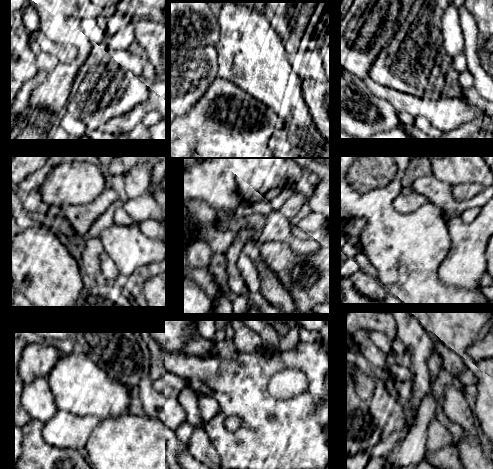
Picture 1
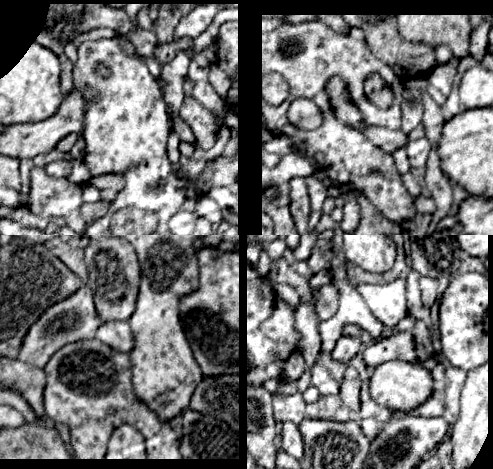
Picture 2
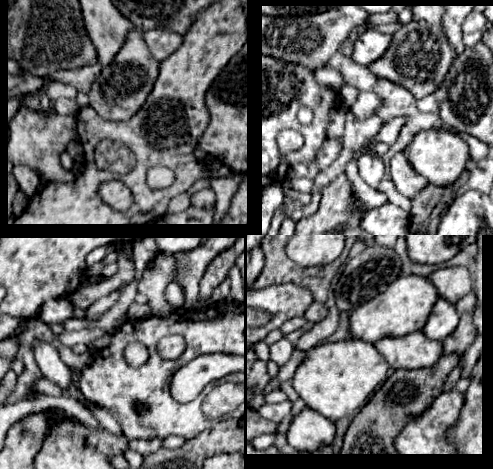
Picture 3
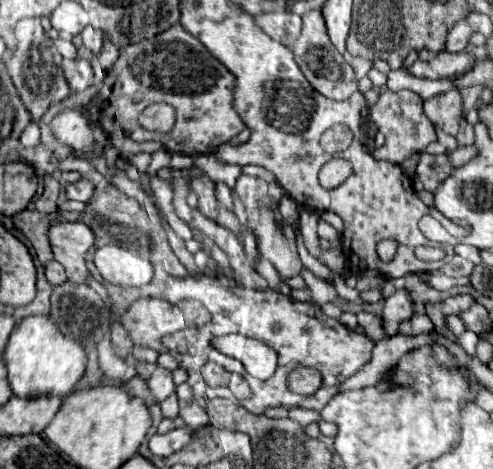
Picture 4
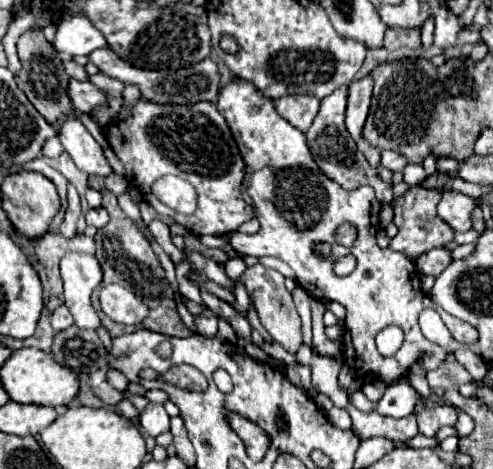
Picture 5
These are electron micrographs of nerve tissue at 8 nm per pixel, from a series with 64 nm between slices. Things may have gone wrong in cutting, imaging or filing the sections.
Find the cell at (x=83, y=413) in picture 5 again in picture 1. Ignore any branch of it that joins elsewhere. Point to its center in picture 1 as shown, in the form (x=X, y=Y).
(x=135, y=455)

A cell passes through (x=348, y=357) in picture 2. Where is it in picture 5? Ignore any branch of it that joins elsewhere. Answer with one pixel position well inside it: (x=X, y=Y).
(x=94, y=218)

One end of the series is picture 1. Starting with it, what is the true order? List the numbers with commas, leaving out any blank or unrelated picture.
1, 2, 3, 4, 5

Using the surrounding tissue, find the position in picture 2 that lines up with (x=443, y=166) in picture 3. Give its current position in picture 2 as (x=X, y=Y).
(x=413, y=378)

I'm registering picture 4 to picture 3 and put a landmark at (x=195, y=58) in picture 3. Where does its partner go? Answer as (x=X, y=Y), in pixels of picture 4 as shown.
(x=247, y=40)

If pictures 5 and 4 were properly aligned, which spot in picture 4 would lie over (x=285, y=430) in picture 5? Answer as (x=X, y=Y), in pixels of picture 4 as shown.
(x=293, y=343)

